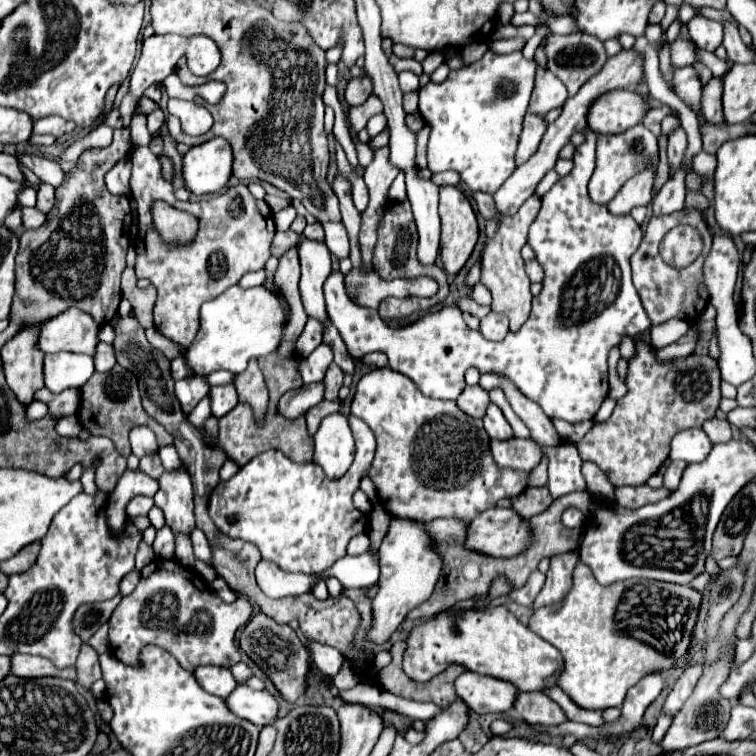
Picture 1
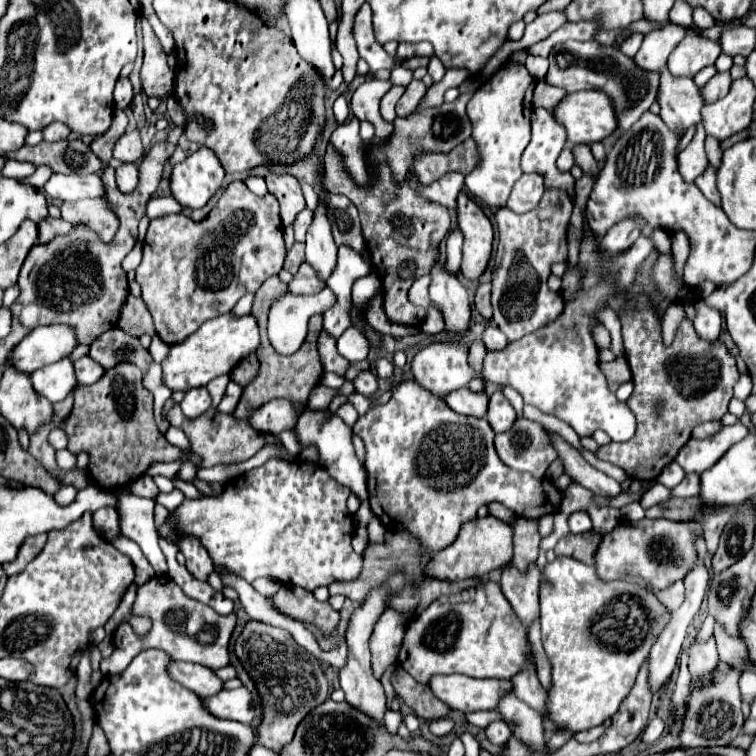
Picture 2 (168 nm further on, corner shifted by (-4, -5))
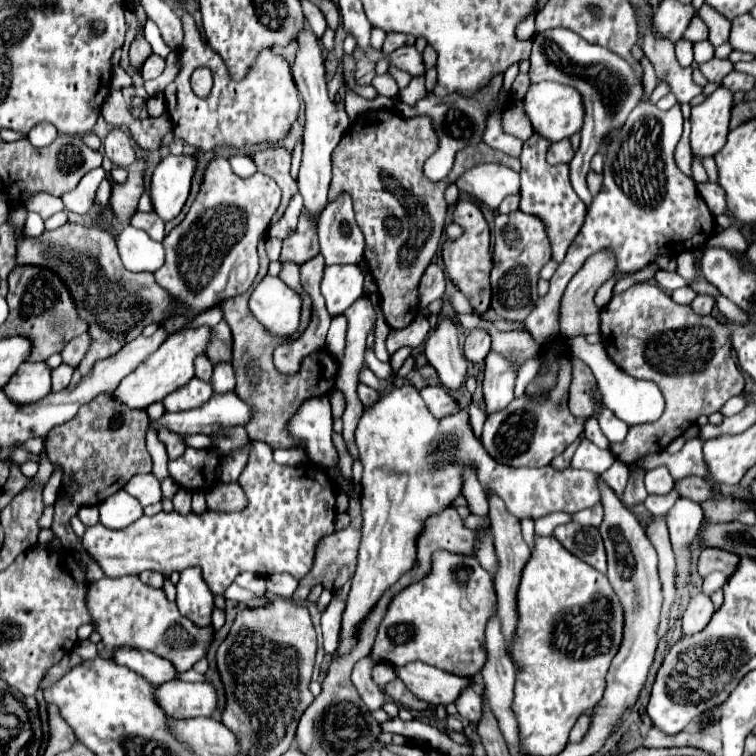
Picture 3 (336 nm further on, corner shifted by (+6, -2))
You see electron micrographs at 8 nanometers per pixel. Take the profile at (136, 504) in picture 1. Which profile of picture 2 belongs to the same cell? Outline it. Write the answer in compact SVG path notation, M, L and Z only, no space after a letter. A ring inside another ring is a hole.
M121 494L117 498L117 514L121 534L137 542L151 562L157 574L167 574L167 562L159 546L159 536L153 524L153 506L155 502L139 498L135 494Z

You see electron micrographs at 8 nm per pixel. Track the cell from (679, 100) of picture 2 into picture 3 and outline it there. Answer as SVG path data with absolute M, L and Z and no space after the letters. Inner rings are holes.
M651 27L645 31L645 41L643 41L643 53L647 55L647 59L651 61L655 73L657 73L657 81L665 83L669 87L669 91L679 99L679 103L691 103L693 97L701 95L701 87L695 85L695 81L691 79L691 67L683 69L677 59L675 59L675 51L673 51L673 43L667 39L657 39L655 35L651 35Z

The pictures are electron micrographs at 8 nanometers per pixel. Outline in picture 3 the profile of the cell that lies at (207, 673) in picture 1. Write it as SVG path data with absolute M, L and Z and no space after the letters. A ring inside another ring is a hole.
M125 647L125 649L115 653L115 661L119 665L125 665L131 671L143 675L153 685L179 679L179 671L173 669L173 665L167 659L163 659L163 657L159 657L159 655L151 653L151 651Z

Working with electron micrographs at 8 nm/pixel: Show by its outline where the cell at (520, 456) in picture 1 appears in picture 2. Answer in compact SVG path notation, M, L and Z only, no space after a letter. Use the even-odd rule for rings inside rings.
M517 418L507 432L495 434L495 450L509 468L521 470L521 472L531 472L537 478L543 478L549 464L557 458L557 450L553 448L551 436L547 434L547 430L539 422L533 422L527 418Z

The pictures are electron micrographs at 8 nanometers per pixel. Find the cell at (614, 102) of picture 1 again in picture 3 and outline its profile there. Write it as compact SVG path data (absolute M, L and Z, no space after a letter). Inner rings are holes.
M549 81L529 87L525 95L525 113L533 129L549 141L569 139L571 135L581 131L583 121L585 121L585 107L583 107L583 99L579 91L573 87L565 87L561 83L549 83Z

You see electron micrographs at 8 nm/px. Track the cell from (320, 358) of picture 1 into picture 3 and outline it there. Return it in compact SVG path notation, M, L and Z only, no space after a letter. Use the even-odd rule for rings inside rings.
M339 315L339 317L333 317L331 321L329 333L327 333L327 351L331 353L333 359L343 361L345 345L347 345L347 319Z

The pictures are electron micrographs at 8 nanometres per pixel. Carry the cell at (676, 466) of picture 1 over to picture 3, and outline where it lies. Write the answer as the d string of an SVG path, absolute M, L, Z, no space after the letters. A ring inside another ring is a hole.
M689 475L689 477L683 477L679 481L675 481L675 491L681 495L681 497L687 497L687 499L693 499L693 501L705 501L709 499L713 493L711 493L711 485L697 477L697 475Z

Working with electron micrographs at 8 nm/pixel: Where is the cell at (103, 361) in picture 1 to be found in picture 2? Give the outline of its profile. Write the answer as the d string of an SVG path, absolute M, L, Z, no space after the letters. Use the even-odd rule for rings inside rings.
M87 356L79 358L79 360L73 364L73 368L75 368L77 384L91 384L91 382L97 382L99 374L105 372L97 362L91 362L91 358L87 358Z

